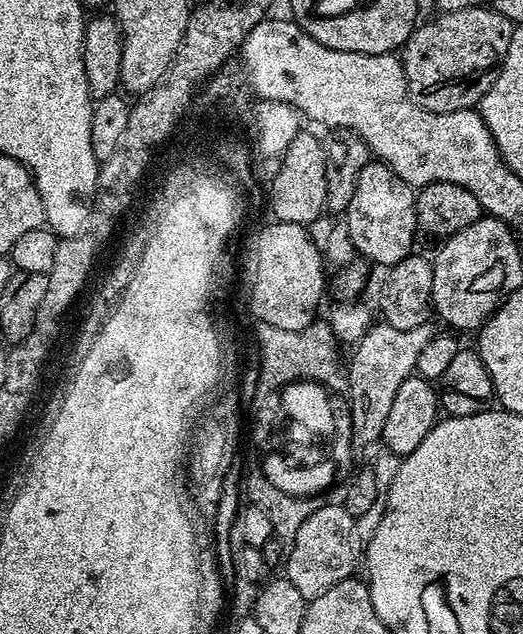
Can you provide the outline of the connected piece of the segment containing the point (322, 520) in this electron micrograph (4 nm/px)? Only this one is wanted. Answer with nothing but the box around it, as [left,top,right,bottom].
[284,503,356,599]

